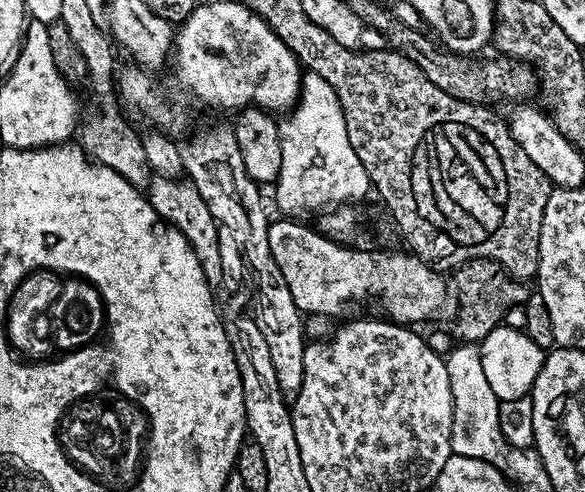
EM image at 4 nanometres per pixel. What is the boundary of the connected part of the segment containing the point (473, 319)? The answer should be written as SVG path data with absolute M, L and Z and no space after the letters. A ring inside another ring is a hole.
M472 259L462 263L452 275L451 287L455 299L457 295L457 320L453 323L453 335L465 345L479 344L504 320L507 309L522 306L531 294L530 288L525 288L528 286L522 280L513 279L494 260Z

